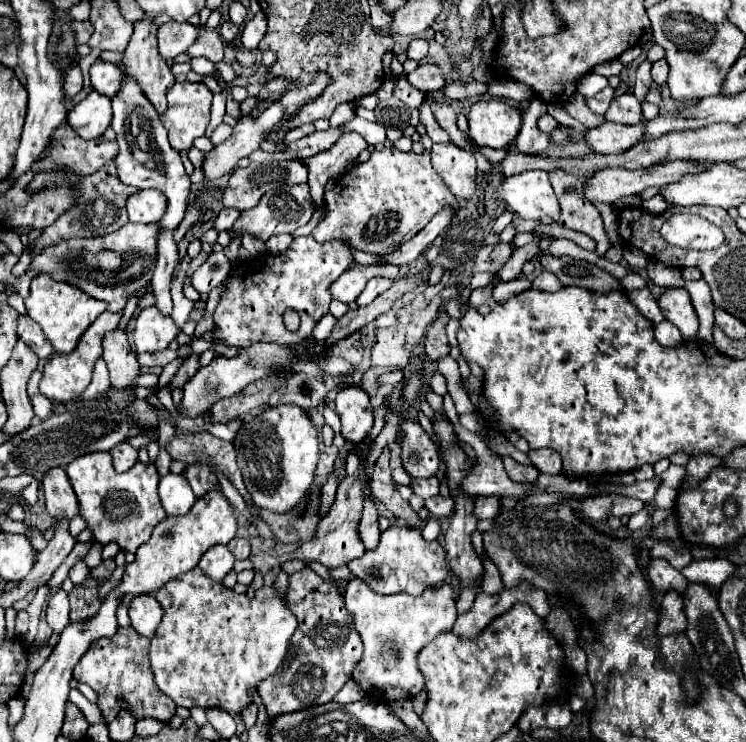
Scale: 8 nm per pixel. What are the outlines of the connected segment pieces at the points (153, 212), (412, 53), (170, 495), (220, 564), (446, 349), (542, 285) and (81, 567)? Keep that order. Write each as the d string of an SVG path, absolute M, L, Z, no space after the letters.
M144 189L134 193L128 203L128 217L134 223L156 223L166 213L166 195L156 189Z
M414 39L410 45L408 45L408 59L414 59L414 61L422 61L426 59L428 55L428 41L426 39Z
M168 473L158 483L158 495L164 511L168 515L186 515L196 501L184 475Z
M214 545L212 549L208 549L198 567L204 571L204 575L208 575L212 581L222 581L226 577L226 573L234 567L234 555L230 553L230 549L226 545Z
M442 309L438 319L430 325L428 333L426 333L426 355L434 361L446 357L450 353L450 345L448 345L448 337L446 337L446 323L448 323L448 313Z
M542 271L534 281L532 281L532 287L534 289L540 289L540 291L558 291L562 289L564 285L560 283L560 279L556 275L552 275L550 271Z
M78 561L69 571L69 578L75 585L81 584L88 578L90 568L84 561Z

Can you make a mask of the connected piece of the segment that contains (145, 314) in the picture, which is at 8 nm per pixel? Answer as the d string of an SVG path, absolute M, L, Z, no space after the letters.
M146 307L134 323L134 345L138 353L162 351L180 333L172 317L162 315L158 307Z

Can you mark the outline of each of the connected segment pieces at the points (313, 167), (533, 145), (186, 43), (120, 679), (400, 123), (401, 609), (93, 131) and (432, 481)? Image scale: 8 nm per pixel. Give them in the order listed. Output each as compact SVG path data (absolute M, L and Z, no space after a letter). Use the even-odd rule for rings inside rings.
M344 133L344 139L332 147L332 151L324 151L314 157L300 159L308 167L308 185L310 185L310 197L314 207L318 209L324 203L324 187L328 179L344 175L348 171L348 165L354 165L354 159L368 148L368 144L362 135L358 133Z
M534 99L530 103L530 107L524 111L522 129L516 139L516 147L520 153L526 153L526 155L544 155L546 153L546 149L548 149L546 133L542 133L536 127L536 121L540 115L544 115L544 111L546 111L546 105L540 103L540 99Z
M164 23L158 29L158 49L164 59L174 59L184 53L198 37L198 27L190 23Z
M118 627L118 631L110 639L96 639L84 653L84 657L78 661L74 677L98 693L98 707L106 723L110 723L122 709L132 711L136 719L154 717L166 723L174 717L176 703L156 687L148 659L148 649L150 639L144 639L132 627ZM120 699L124 699L124 703L120 703Z
M394 95L386 101L378 101L374 113L376 113L376 121L386 125L386 127L406 129L408 125L414 125L414 127L418 125L418 109L404 105Z
M352 579L346 587L346 607L354 615L356 631L364 643L364 655L356 665L352 679L366 695L378 701L412 699L424 689L424 675L418 669L420 651L440 633L452 629L452 587L442 585L420 597L396 593L376 595L368 591L360 579Z
M90 91L84 101L74 105L68 113L66 123L82 137L82 139L96 139L108 129L112 119L110 99L100 95L98 91Z
M428 477L428 479L412 479L412 491L414 495L422 499L430 499L438 495L438 477Z

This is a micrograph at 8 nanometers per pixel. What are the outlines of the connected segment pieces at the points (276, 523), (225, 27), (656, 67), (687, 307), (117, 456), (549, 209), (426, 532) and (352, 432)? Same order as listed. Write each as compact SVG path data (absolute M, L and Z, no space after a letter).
M312 485L312 491L304 497L304 503L296 507L296 511L288 511L284 515L272 515L270 511L262 511L262 519L272 527L278 541L284 543L302 543L310 539L320 521L320 489Z
M224 21L224 23L220 25L220 37L222 37L224 41L228 41L228 43L232 43L232 41L238 37L238 33L240 33L240 27L234 25L232 21Z
M662 59L662 61L656 61L654 65L652 65L652 79L656 81L656 83L660 83L660 85L664 85L666 83L666 79L668 79L668 63Z
M670 287L670 289L662 291L658 297L658 305L660 305L664 317L680 329L684 341L696 337L698 317L696 317L696 311L692 307L692 301L690 301L690 295L686 289Z
M118 443L116 447L110 449L110 455L114 457L114 469L118 473L128 471L136 461L138 461L138 451L134 447L130 447L128 443Z
M524 171L500 183L502 201L522 219L558 221L560 205L546 171Z
M429 518L421 530L426 541L433 541L440 535L440 524L435 518Z
M348 387L340 389L336 395L336 413L342 421L340 435L358 445L368 431L374 425L374 413L368 393L364 393L360 387Z

